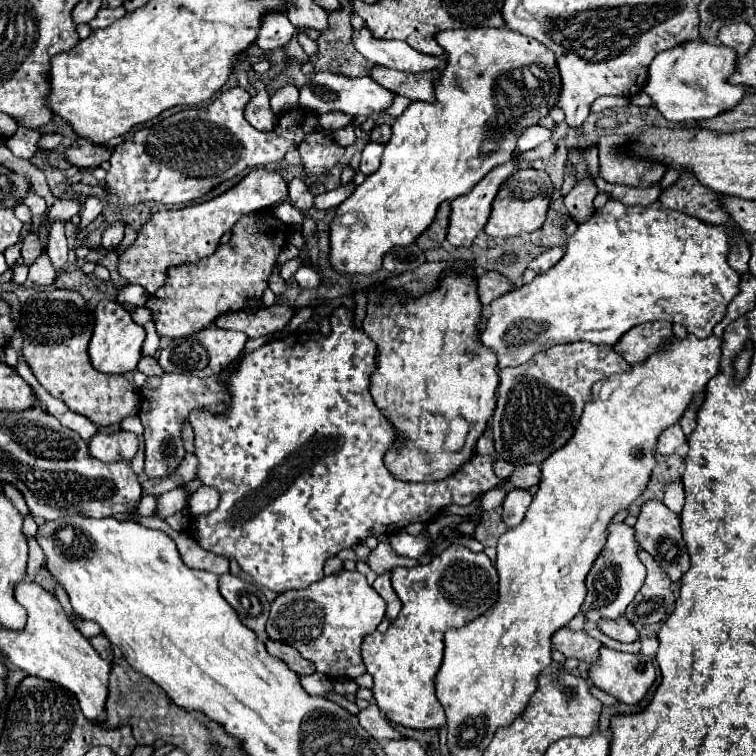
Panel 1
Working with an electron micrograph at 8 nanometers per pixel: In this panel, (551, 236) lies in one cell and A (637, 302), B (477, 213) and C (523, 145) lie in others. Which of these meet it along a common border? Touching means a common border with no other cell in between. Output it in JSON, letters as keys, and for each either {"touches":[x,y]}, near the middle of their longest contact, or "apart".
{"A":{"touches":[571,235]},"B":"apart","C":"apart"}

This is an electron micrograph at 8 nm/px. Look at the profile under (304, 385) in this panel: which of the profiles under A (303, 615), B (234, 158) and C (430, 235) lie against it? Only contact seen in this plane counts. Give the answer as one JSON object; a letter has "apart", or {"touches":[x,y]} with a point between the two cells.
{"A":{"touches":[301,588]},"B":"apart","C":"apart"}

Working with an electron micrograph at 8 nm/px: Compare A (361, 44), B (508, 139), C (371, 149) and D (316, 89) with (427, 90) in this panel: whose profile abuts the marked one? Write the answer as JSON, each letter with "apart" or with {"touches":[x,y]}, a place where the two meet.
{"A":{"touches":[403,71]},"B":{"touches":[434,93]},"C":"apart","D":{"touches":[381,84]}}

